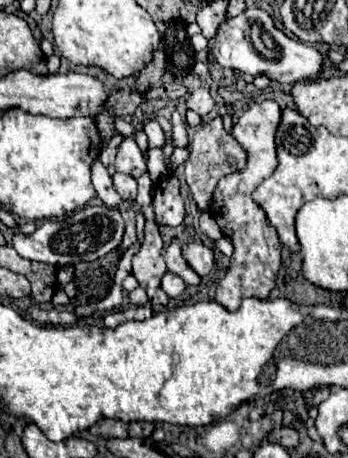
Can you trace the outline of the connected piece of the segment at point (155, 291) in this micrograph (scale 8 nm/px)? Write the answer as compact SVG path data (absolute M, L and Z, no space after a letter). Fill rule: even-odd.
M153 221L153 237L145 237L139 251L133 255L133 275L139 285L147 291L149 303L153 307L167 305L167 295L161 289L161 277L167 273L165 259L161 255L163 239L159 233L159 225Z

